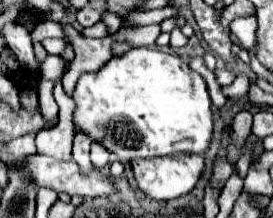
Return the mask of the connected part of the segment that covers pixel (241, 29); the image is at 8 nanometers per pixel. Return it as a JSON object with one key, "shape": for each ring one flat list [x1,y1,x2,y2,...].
{"shape":[[242,16,242,18,232,20,230,32,240,40,240,44,244,48,254,46,254,42,256,42,256,36,254,36,254,32,256,32,256,16]]}

